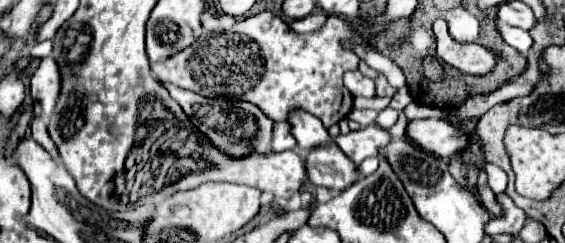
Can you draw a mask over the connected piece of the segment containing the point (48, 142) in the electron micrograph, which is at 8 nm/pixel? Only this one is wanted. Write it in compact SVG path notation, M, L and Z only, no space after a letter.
M33 118L33 122L31 122L31 134L33 134L33 138L35 138L41 146L45 146L45 150L57 160L57 148L55 148L53 140L51 140L49 134L47 134L47 126L45 126L43 118Z

